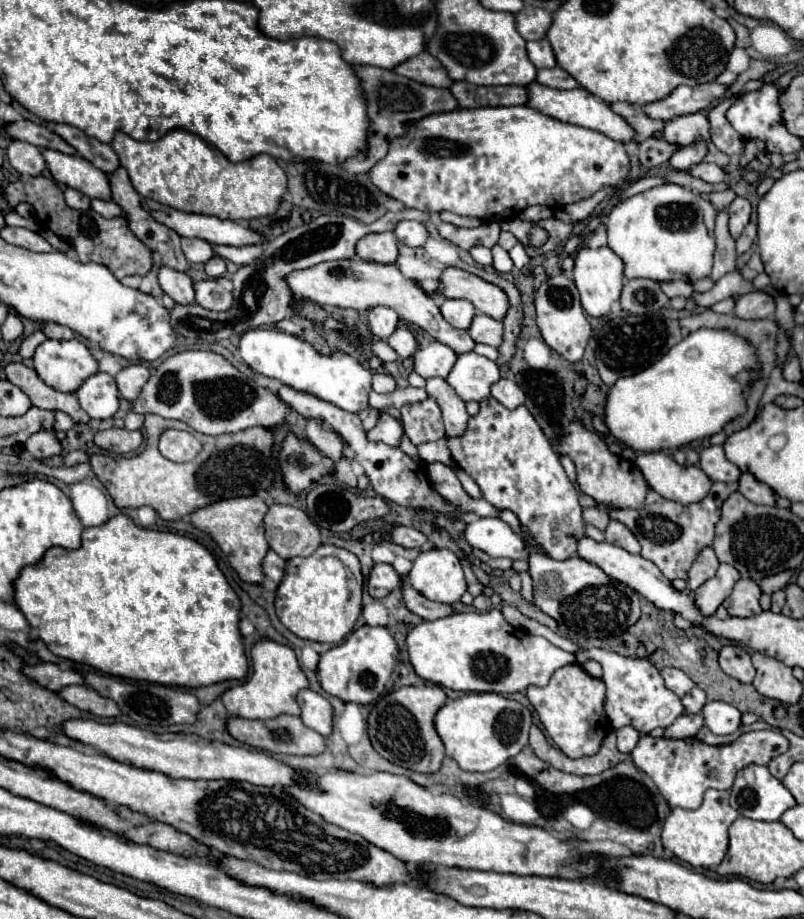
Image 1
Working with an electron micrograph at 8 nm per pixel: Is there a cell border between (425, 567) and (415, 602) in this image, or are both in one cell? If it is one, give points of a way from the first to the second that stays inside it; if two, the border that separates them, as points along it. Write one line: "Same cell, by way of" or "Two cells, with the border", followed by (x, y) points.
Two cells, with the border (408, 583), (413, 586), (413, 589), (419, 591), (421, 595), (424, 595), (431, 601), (448, 603), (455, 606)

